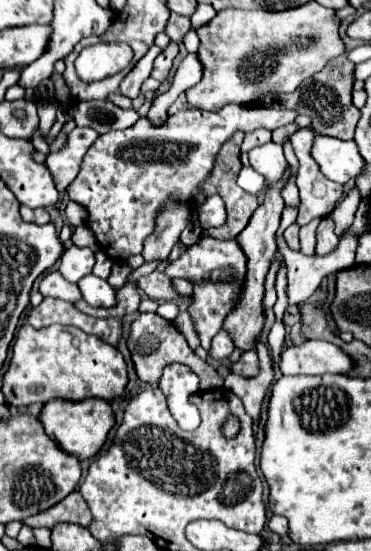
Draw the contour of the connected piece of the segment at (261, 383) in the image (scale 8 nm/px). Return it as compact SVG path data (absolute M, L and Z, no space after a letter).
M258 338L256 340L256 351L259 358L258 374L254 378L243 378L233 373L229 374L224 381L224 388L234 392L236 396L242 398L246 412L258 420L260 418L260 406L264 400L264 394L268 386L274 380L274 370L268 354L268 346Z

